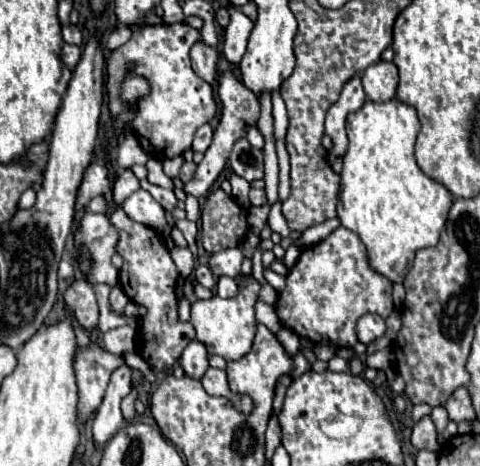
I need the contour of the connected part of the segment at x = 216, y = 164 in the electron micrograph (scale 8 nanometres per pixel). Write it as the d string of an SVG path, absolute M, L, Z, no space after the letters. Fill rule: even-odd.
M223 72L219 76L219 98L221 98L221 120L219 120L219 126L215 128L213 132L213 142L211 146L207 148L205 152L205 158L203 162L197 166L197 172L195 172L195 178L191 182L185 184L185 192L187 194L193 194L193 196L205 196L209 192L209 188L213 186L213 182L217 180L217 176L221 174L221 170L225 168L227 164L227 158L231 154L231 148L237 140L241 140L245 134L247 134L247 128L253 126L257 120L259 120L259 100L257 96L233 74L233 72Z

